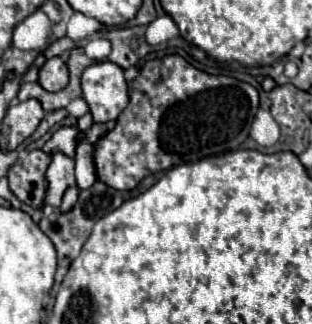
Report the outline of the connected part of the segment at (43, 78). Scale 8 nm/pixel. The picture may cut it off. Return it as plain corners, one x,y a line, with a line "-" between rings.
52,57
48,59
42,69
40,69
40,79
38,83
46,91
60,91
64,85
68,85
68,67
62,57

